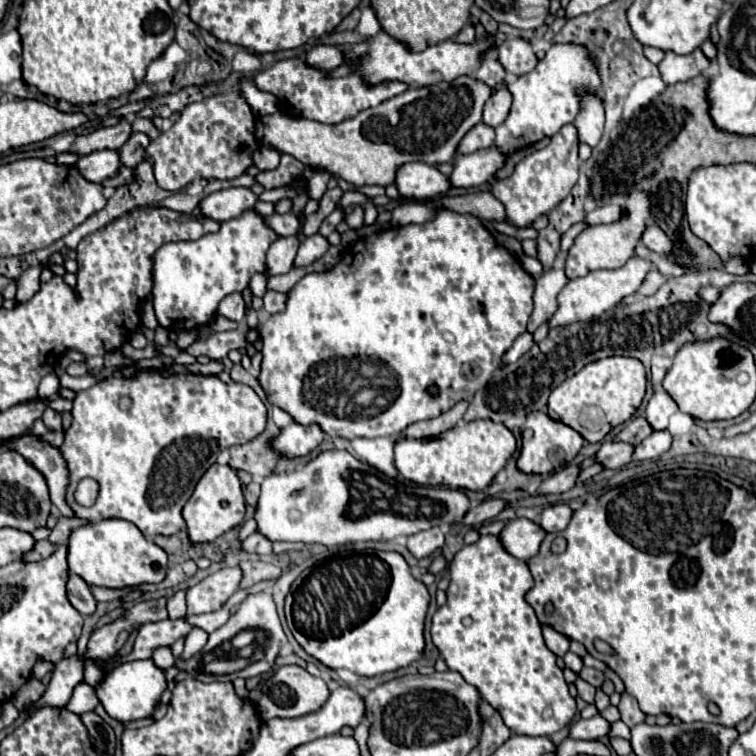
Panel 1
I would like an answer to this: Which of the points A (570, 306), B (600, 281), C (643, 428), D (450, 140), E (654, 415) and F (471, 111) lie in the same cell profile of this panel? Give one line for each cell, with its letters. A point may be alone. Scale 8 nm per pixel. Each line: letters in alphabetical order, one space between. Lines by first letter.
A B
C
D F
E

